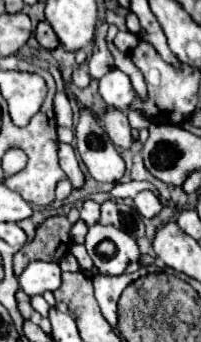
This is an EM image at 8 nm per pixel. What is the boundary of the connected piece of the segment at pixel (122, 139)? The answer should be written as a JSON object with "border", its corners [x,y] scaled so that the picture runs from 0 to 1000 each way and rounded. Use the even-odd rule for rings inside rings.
{"border":[[[532,313],[522,336],[512,336],[512,360],[522,360],[522,383],[542,395],[542,406],[592,424],[592,430],[652,430],[662,406],[652,406],[652,371],[632,354],[632,330],[622,325],[582,325],[572,313]]]}

